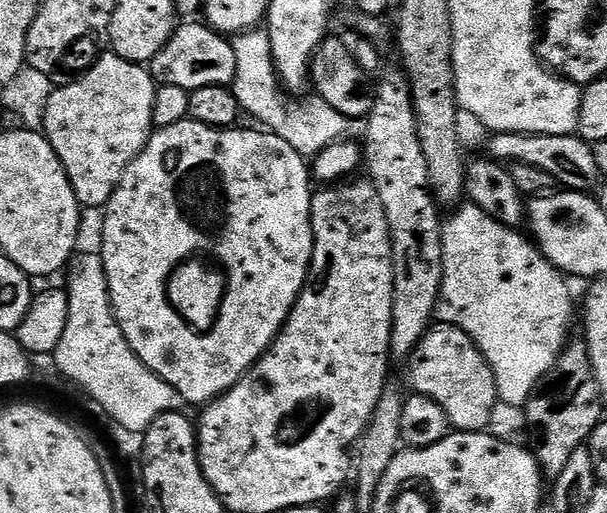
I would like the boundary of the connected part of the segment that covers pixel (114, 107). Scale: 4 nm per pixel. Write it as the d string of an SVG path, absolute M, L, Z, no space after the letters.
M112 54L99 57L78 80L52 89L46 106L43 134L55 150L82 209L104 209L131 162L145 149L145 143L154 131L153 107L157 89L148 67L132 64Z

